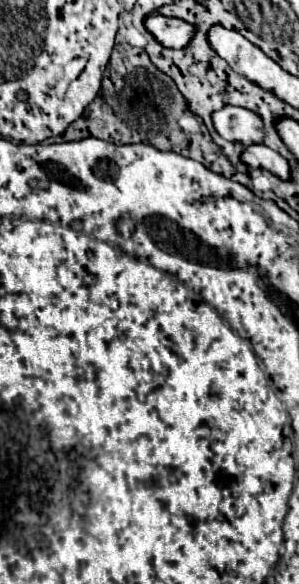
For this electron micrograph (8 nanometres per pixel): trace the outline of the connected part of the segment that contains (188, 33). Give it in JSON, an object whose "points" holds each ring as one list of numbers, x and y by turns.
{"points":[[149,16,145,28,165,46,165,48,185,48,195,36,195,26,179,18]]}

